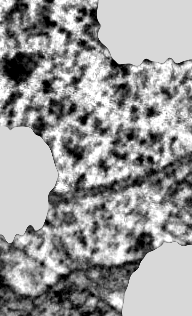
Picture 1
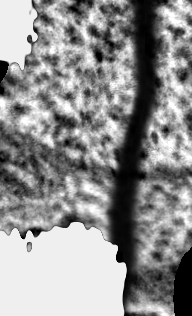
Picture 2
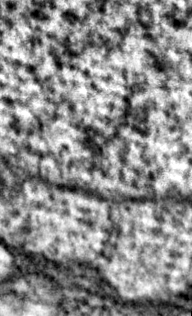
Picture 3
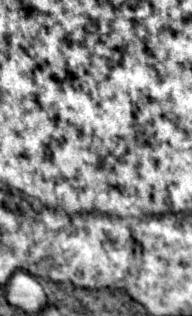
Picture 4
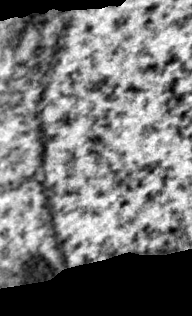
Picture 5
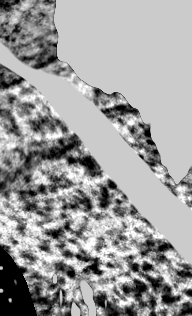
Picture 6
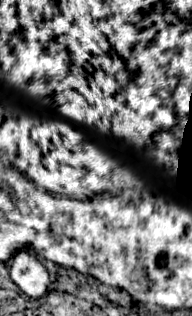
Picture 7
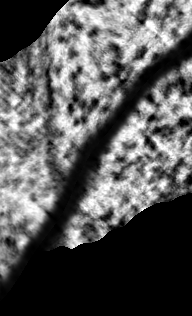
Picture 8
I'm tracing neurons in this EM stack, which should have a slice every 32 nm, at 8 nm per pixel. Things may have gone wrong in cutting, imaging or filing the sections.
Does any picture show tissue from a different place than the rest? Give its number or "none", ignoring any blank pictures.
none

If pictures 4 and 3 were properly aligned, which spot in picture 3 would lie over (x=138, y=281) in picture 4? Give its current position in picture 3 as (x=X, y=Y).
(x=110, y=265)

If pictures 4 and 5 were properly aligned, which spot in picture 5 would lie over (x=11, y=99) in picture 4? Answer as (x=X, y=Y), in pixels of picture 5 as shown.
(x=148, y=42)

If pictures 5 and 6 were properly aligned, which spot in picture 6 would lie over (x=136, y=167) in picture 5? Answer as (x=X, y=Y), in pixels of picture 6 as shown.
(x=83, y=245)

